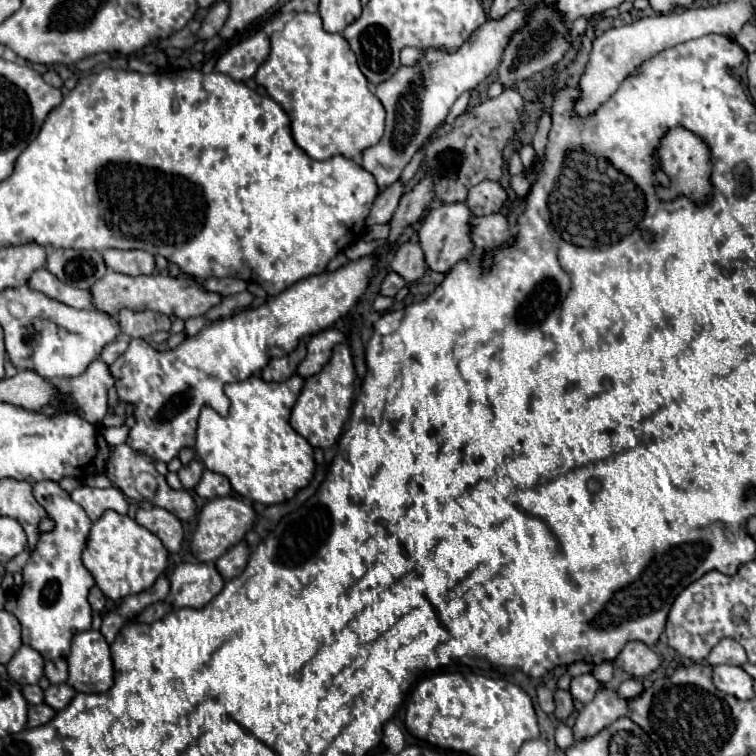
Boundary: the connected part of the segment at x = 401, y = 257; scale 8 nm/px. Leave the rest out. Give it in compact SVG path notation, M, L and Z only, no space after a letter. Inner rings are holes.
M404 242L394 254L392 270L398 272L406 282L416 282L426 272L424 266L424 254L416 242Z

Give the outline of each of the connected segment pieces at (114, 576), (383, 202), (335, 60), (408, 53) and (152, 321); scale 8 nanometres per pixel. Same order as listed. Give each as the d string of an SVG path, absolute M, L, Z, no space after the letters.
M106 510L90 528L86 538L86 548L82 552L82 562L96 580L96 586L112 600L122 600L140 590L148 590L156 578L166 570L168 550L144 526L136 524L132 518Z
M396 182L392 184L388 190L384 190L382 194L378 194L376 202L372 204L370 208L370 214L366 218L366 226L374 226L374 224L388 224L396 206L398 206L398 200L402 196L402 184Z
M282 12L275 13L263 27L270 38L271 49L268 58L260 64L254 80L264 86L268 94L288 112L292 120L292 134L296 144L314 160L328 160L336 154L344 158L358 158L366 148L380 142L384 134L384 106L370 92L368 80L360 74L356 66L356 56L348 50L342 34L330 34L322 28L318 12Z
M404 48L402 50L402 64L404 66L414 66L422 60L422 50L418 48Z
M122 310L118 322L120 322L122 334L126 334L130 338L148 338L150 334L154 334L158 330L170 330L168 316L162 316L156 312L132 314L128 310Z

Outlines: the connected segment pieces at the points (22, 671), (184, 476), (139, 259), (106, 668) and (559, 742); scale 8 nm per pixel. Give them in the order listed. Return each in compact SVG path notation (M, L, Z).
M22 646L6 668L8 676L18 684L38 684L44 670L44 658L30 646Z
M190 460L188 464L184 464L184 466L178 470L178 478L180 478L182 486L184 486L186 490L194 488L194 486L198 484L198 480L200 480L202 470L204 470L204 468L202 468L202 464L200 464L200 462L196 462L196 460Z
M104 250L102 256L106 266L120 274L140 276L154 272L154 256L144 250Z
M86 630L72 638L72 652L68 656L68 684L76 692L108 692L114 684L114 670L110 658L110 646L96 630Z
M558 724L558 728L556 728L556 746L558 746L560 750L566 750L566 748L570 748L572 744L574 744L572 730L570 730L568 726L564 726L564 724Z

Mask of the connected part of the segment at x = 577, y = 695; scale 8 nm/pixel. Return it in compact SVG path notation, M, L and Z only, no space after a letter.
M592 674L576 676L570 682L570 694L572 694L572 698L580 700L582 704L590 702L594 698L594 694L596 694L598 688L600 688L600 684L598 684L598 680Z

